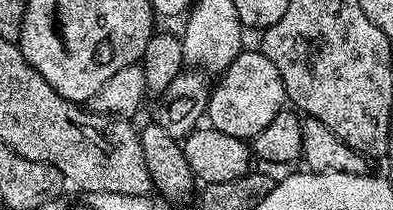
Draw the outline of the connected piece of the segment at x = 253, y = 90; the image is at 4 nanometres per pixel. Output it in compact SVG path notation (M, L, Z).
M241 49L239 56L215 79L208 95L206 113L206 122L211 129L226 132L226 136L238 136L245 140L256 138L258 132L262 132L262 128L266 128L266 124L270 124L270 120L274 120L274 116L278 116L278 112L286 106L284 85L282 76L278 76L278 68L274 68L274 64L270 64L270 60L266 60L266 56L259 49L248 49Z

